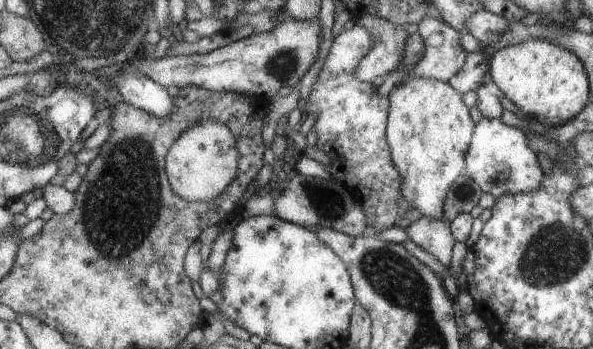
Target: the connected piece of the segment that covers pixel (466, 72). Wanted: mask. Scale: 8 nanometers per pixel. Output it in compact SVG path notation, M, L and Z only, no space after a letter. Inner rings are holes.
M470 53L464 67L450 79L450 83L461 94L474 90L477 92L483 85L486 73L490 71L490 57L486 53Z

